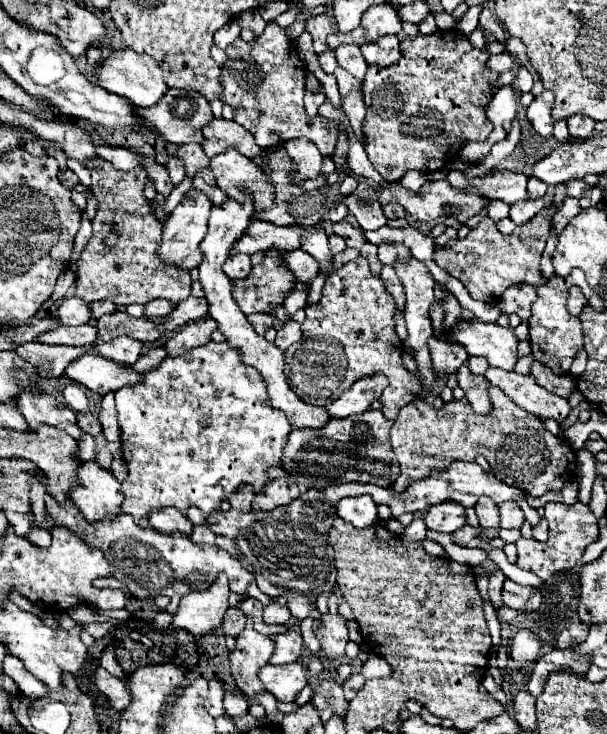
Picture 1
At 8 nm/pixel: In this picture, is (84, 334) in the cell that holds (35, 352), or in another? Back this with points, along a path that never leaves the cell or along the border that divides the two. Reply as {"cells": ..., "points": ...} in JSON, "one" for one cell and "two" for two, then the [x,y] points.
{"cells":"two","points":[[36,340],[38,343],[45,343],[46,345],[67,345],[74,347],[83,347],[84,345],[88,346],[89,344],[97,343]]}

